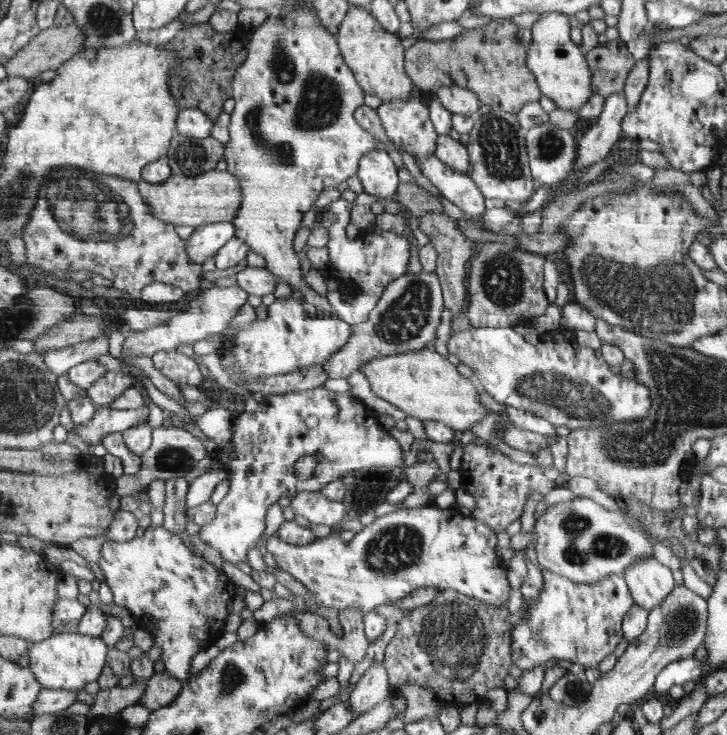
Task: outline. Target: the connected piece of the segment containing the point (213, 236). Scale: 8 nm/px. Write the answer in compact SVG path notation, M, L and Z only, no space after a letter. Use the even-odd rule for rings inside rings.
M216 222L197 227L187 240L189 256L197 264L203 264L207 258L216 256L235 236L236 230L234 222Z

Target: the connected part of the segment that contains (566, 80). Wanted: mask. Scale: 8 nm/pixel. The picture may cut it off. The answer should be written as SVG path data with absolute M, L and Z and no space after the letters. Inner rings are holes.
M557 12L541 14L533 24L534 42L528 50L528 66L535 74L541 92L552 100L555 108L571 110L580 116L581 108L593 96L593 76L587 56L571 42L569 15Z

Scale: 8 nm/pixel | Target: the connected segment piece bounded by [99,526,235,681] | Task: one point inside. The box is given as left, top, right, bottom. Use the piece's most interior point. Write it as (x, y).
(183, 599)

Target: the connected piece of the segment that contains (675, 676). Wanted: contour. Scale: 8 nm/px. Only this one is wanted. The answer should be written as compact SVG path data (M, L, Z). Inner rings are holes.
M687 657L683 660L672 662L657 676L654 688L659 693L668 693L675 684L683 686L683 684L687 684L691 680L699 683L706 675L706 670L704 662L696 660L694 657Z

